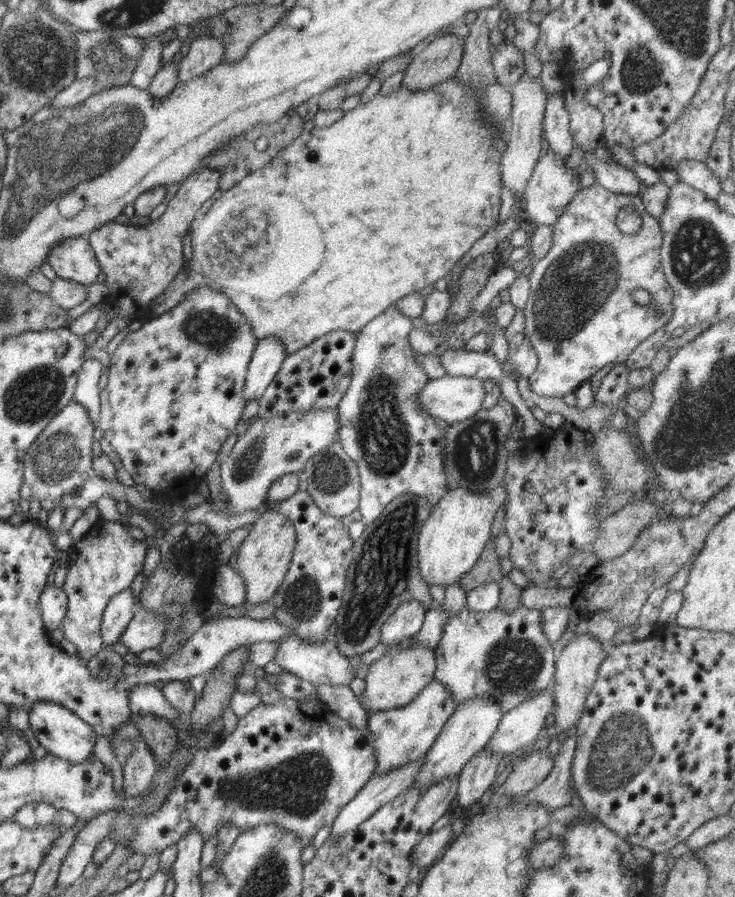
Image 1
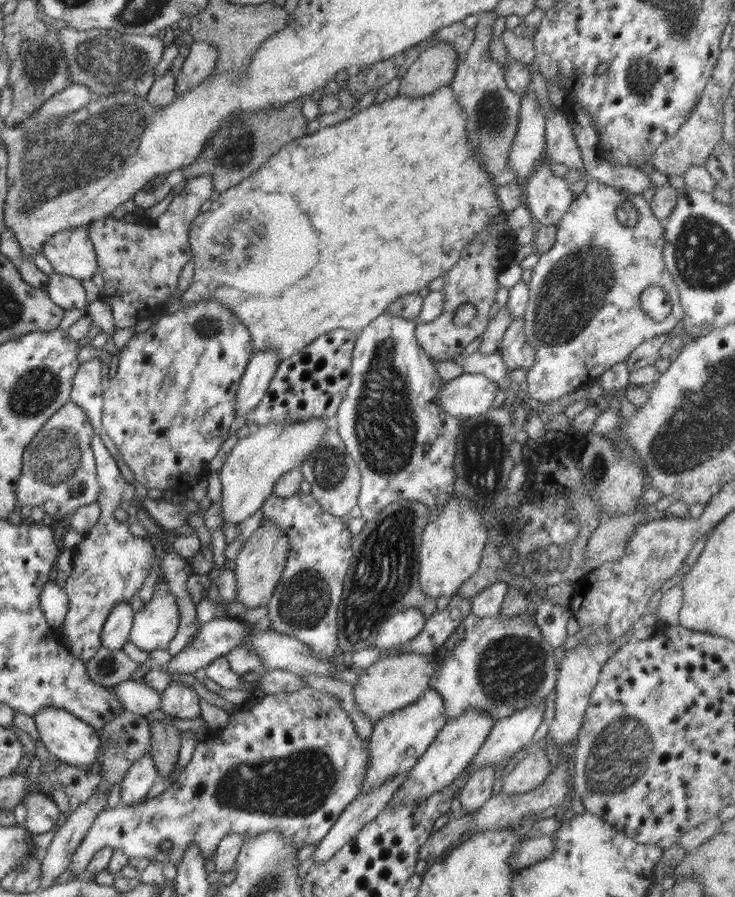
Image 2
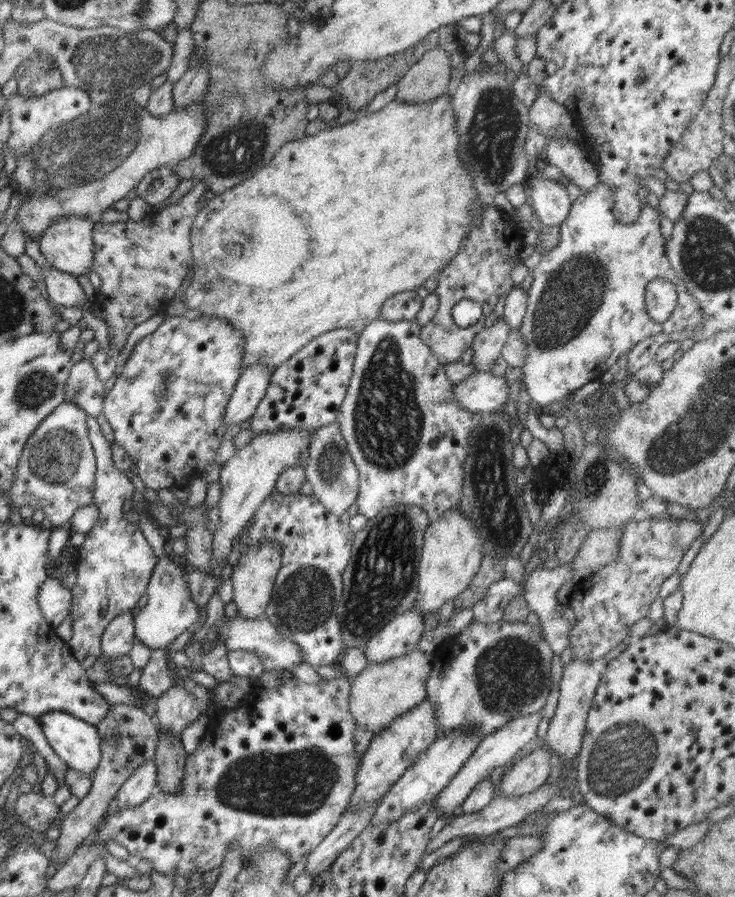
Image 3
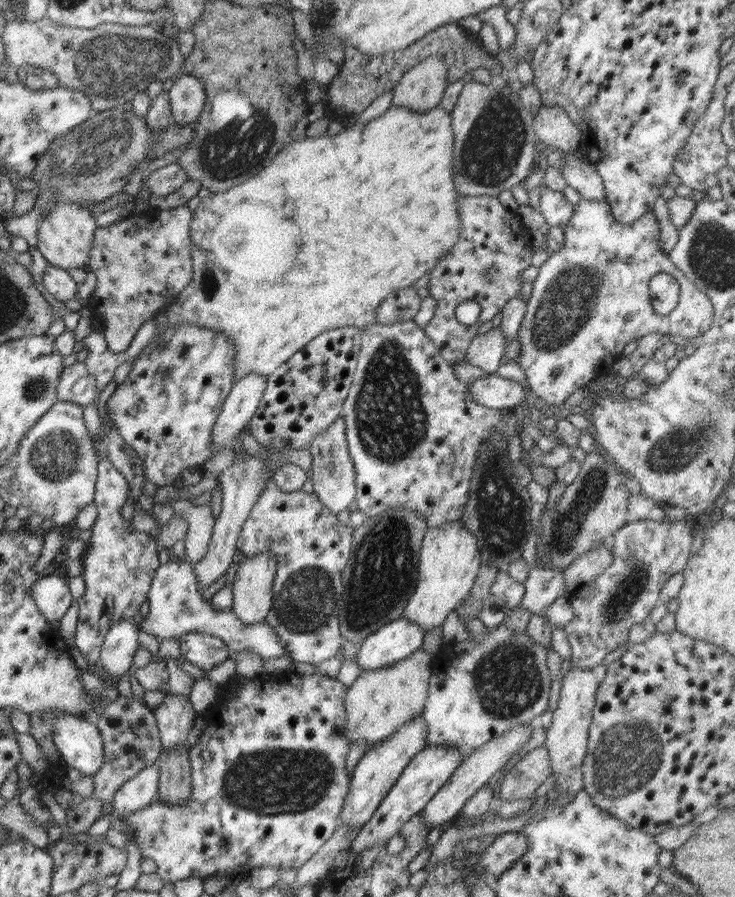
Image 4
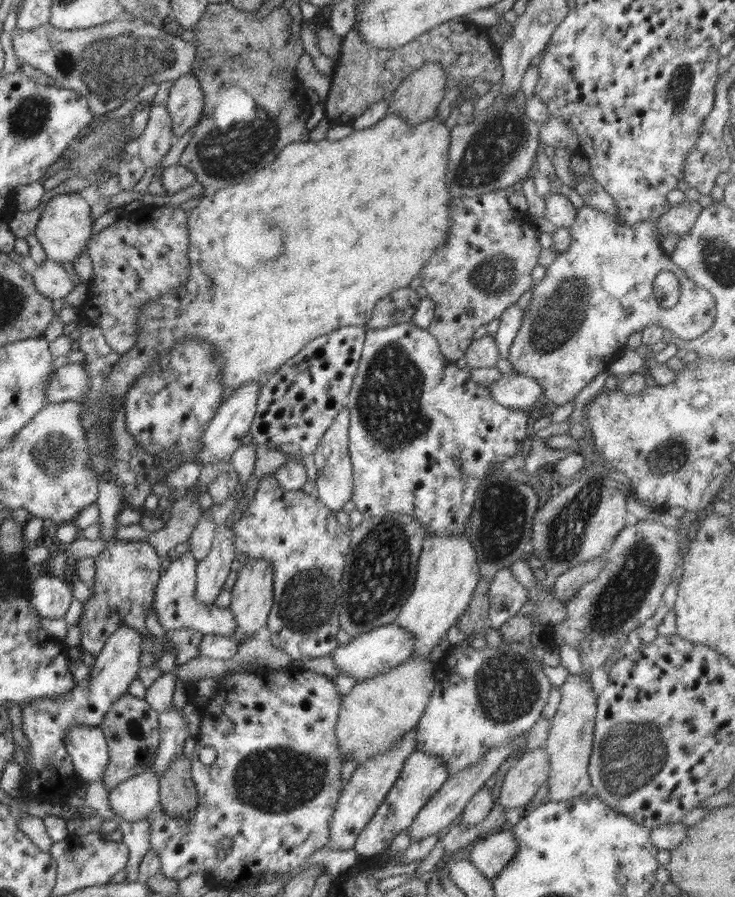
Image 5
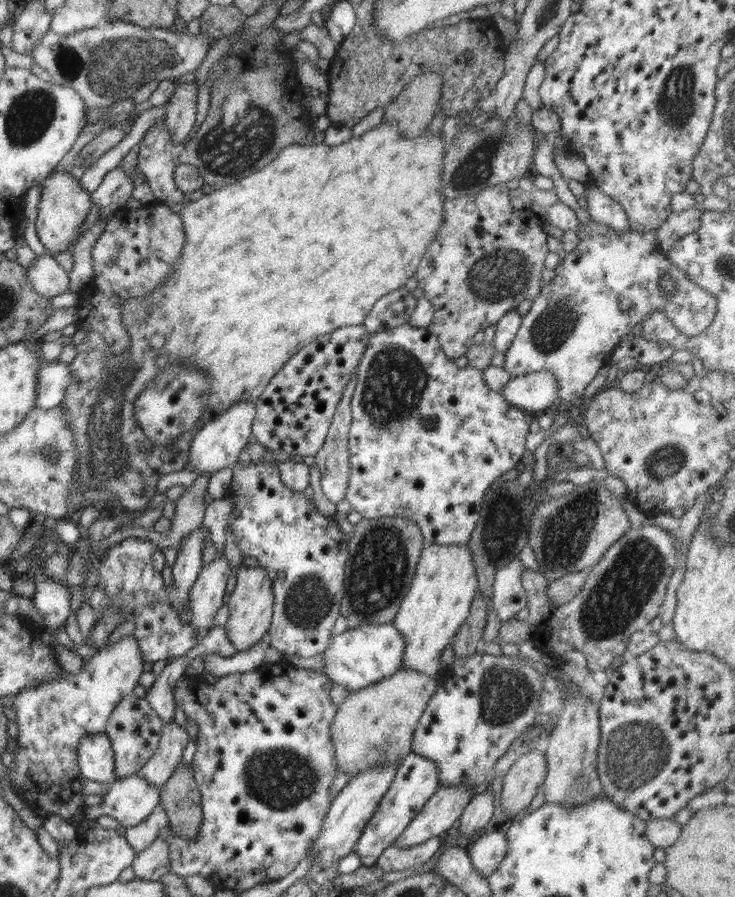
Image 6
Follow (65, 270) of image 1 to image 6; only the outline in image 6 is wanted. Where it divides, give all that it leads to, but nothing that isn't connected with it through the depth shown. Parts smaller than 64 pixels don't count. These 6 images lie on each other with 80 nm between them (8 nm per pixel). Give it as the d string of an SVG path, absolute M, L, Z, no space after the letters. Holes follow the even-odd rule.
M69 171L50 174L43 181L42 196L38 204L36 232L40 242L48 250L48 254L56 255L62 251L72 250L76 239L83 233L80 227L89 214L93 202L90 193L78 182L79 180L70 175Z

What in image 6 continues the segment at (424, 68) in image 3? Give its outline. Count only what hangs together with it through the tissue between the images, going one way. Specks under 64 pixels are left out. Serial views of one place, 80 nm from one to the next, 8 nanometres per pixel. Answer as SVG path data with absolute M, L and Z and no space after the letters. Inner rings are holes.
M424 71L415 76L404 90L386 106L384 122L394 121L401 133L408 138L416 138L437 119L443 82L440 76L432 71Z

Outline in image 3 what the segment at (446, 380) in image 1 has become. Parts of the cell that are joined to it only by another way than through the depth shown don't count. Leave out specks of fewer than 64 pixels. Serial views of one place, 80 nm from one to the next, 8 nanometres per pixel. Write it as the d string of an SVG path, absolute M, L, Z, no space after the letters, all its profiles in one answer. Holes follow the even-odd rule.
M477 370L466 379L455 383L454 396L457 403L472 412L496 412L509 399L509 383L504 376Z

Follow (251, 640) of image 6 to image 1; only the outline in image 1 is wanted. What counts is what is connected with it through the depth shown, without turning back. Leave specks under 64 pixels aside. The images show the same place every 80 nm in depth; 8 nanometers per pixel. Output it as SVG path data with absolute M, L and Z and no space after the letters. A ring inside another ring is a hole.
M266 511L253 523L248 536L239 547L234 570L242 576L246 585L246 601L258 605L271 601L287 575L296 542L292 521L282 513Z

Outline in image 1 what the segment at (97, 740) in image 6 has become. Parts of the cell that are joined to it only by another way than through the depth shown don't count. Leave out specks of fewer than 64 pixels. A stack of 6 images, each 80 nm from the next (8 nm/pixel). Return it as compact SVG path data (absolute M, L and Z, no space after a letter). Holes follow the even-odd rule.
M36 702L27 713L30 715L30 729L34 731L34 738L49 754L72 764L82 764L92 758L97 735L76 714L52 702Z

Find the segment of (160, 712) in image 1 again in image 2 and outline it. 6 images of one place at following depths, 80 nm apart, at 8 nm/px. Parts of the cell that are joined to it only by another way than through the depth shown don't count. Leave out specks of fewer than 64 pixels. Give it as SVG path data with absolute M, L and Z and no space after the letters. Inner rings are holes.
M128 679L112 686L110 690L126 711L146 716L160 709L160 694L143 681Z

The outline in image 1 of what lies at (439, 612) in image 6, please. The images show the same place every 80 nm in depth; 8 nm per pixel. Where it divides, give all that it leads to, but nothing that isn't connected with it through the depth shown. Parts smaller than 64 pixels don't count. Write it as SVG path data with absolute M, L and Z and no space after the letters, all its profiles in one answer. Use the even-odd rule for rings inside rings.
M500 484L488 492L450 489L431 507L431 513L420 530L417 542L417 562L420 574L429 584L436 586L451 585L459 582L476 564L483 548L490 541L490 526L496 511L506 500L506 489Z

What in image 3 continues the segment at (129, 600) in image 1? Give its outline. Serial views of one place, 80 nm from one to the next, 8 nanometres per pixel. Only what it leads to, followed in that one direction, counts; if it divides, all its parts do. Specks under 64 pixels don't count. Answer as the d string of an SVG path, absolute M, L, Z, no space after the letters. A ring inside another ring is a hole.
M125 612L116 615L104 629L101 636L101 652L108 658L116 659L128 655L137 642L132 613Z

